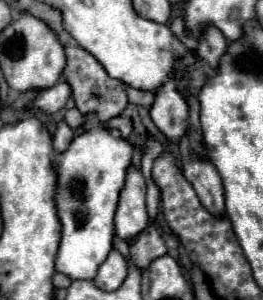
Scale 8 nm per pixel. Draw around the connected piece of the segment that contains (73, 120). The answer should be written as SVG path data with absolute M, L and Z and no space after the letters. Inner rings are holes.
M70 109L70 111L66 113L66 123L70 125L72 131L82 133L82 129L84 129L84 125L86 125L86 119L84 119L84 115L82 115L78 109Z

